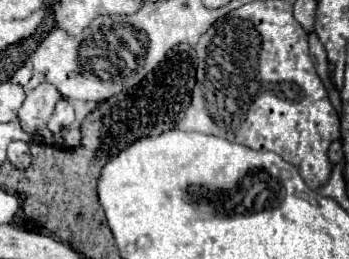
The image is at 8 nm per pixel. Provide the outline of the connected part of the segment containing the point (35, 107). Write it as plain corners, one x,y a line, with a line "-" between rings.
41,83
39,87
35,87
25,97
25,101
19,109
19,121
21,121
23,129
35,133
41,127
47,127
47,121
59,99
61,99
61,93
53,85

